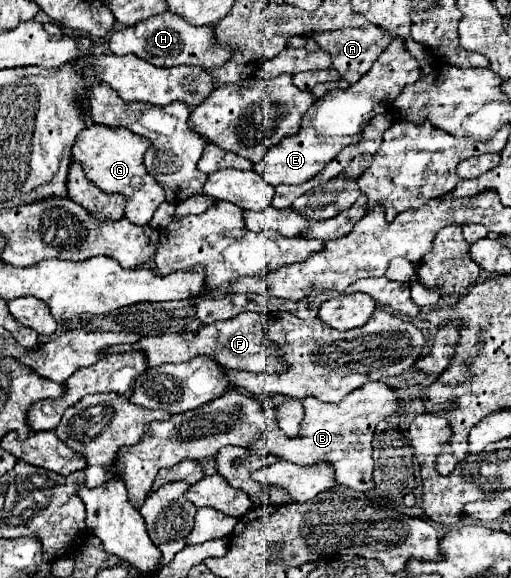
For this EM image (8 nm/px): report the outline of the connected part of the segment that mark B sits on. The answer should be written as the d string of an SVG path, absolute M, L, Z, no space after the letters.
M366 382L362 388L356 388L354 392L350 392L350 396L346 396L338 404L320 402L314 396L304 398L302 404L304 404L304 424L302 432L296 438L290 438L284 432L268 432L262 436L262 440L254 442L250 448L260 456L272 454L290 460L294 464L316 464L318 460L326 460L336 468L338 484L358 492L374 488L372 480L374 428L380 420L386 420L388 416L398 412L400 404L396 388L390 388L384 382Z

